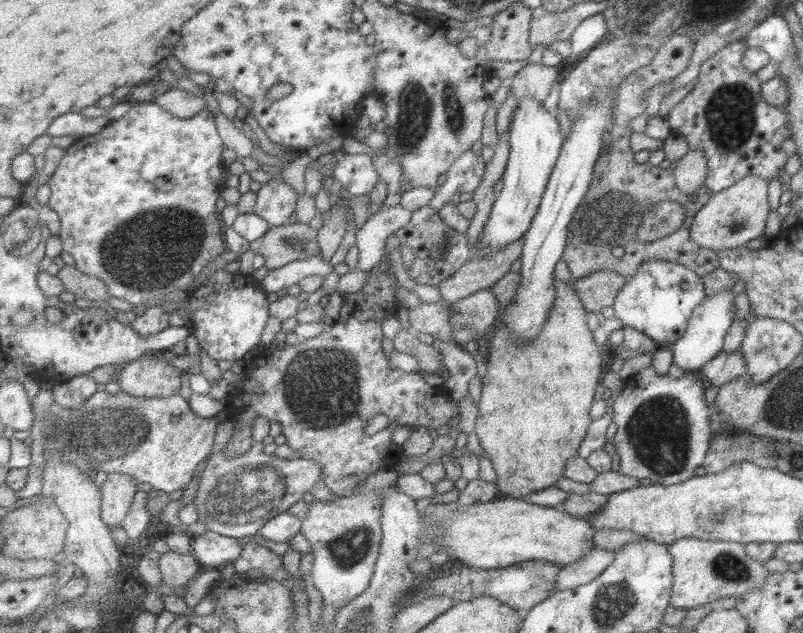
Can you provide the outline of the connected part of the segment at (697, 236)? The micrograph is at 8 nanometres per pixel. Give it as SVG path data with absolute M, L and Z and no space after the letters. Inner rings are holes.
M748 174L730 187L712 193L707 202L692 216L690 240L697 246L717 253L722 248L743 247L749 240L761 237L764 234L765 219L769 212L768 183L769 180Z

